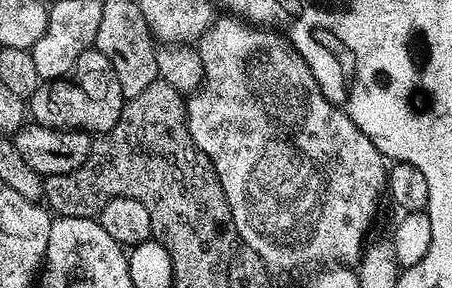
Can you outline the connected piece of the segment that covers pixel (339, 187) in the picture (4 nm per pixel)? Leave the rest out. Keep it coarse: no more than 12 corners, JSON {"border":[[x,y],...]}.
{"border":[[214,17],[191,140],[270,272],[360,262],[386,159]]}

